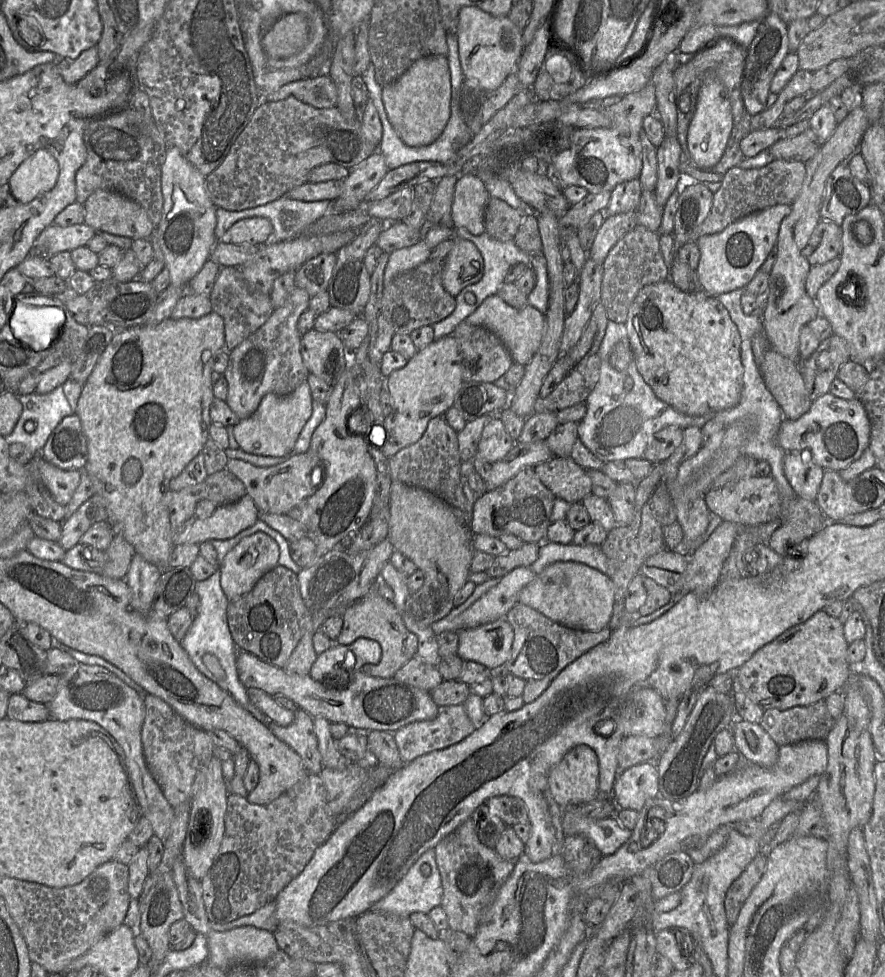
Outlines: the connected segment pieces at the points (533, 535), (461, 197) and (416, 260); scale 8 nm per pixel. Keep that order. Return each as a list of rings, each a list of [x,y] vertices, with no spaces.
[[[524,468],[500,487],[481,495],[474,503],[470,530],[474,534],[497,537],[513,534],[524,543],[541,544],[546,540],[547,529],[552,522],[556,497],[541,482],[534,468]]]
[[[460,174],[455,184],[451,217],[455,228],[465,228],[471,234],[485,232],[484,214],[489,194],[475,174]]]
[[[419,240],[414,245],[389,253],[388,262],[384,271],[384,286],[388,286],[401,272],[413,269],[429,260],[431,251],[432,249],[424,241]]]

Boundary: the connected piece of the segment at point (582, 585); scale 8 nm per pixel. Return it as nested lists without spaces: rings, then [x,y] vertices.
[[[559,561],[536,574],[519,593],[518,602],[532,607],[554,622],[584,631],[599,631],[608,626],[614,604],[612,578],[585,564]]]

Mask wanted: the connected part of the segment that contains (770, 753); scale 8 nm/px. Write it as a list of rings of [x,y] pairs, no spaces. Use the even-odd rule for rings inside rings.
[[[736,718],[729,727],[732,730],[732,732],[735,726],[737,726],[738,728],[743,728],[744,731],[742,751],[740,751],[737,747],[737,750],[739,751],[740,755],[745,757],[749,762],[758,764],[763,767],[772,767],[777,762],[779,755],[779,745],[771,738],[771,736],[765,731],[764,728],[762,728],[762,726],[759,723],[753,723],[742,718]],[[747,730],[753,732],[757,737],[758,743],[755,748],[751,748],[747,741]]]

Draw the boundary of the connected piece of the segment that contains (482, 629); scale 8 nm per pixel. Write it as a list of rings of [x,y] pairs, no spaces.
[[[505,618],[458,633],[457,654],[464,661],[475,661],[491,671],[497,671],[503,668],[511,656],[514,630]]]

